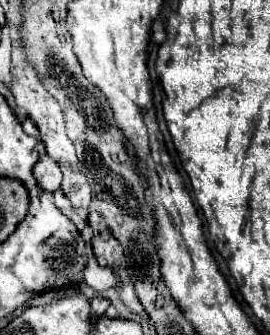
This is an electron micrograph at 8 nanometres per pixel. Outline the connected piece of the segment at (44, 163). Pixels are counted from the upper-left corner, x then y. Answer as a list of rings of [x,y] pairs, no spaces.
[[[42,154],[40,160],[36,162],[34,178],[36,178],[38,186],[46,192],[56,192],[60,188],[60,182],[62,182],[60,168],[52,158],[48,158],[48,154]]]

